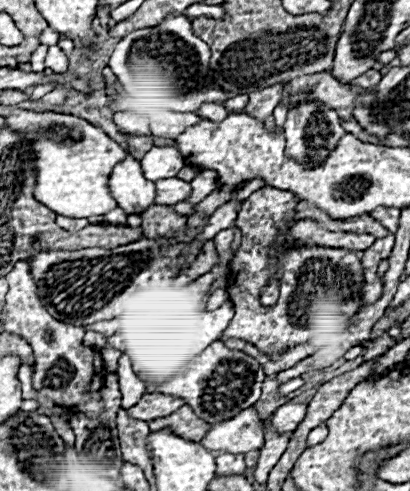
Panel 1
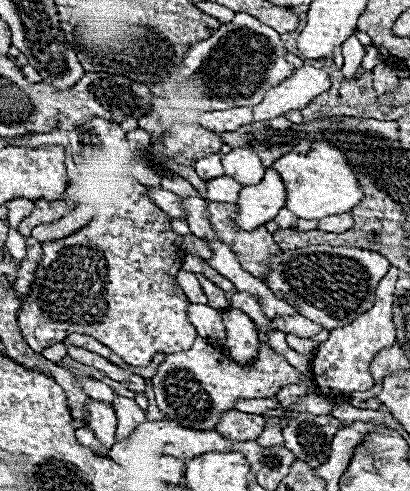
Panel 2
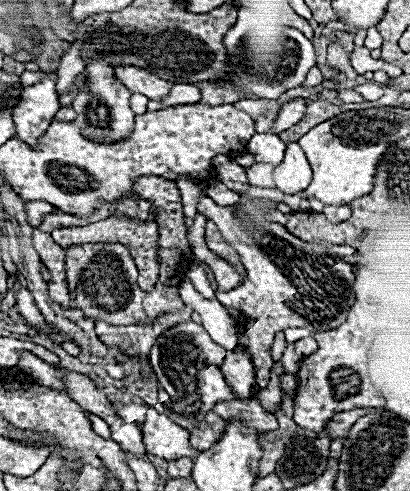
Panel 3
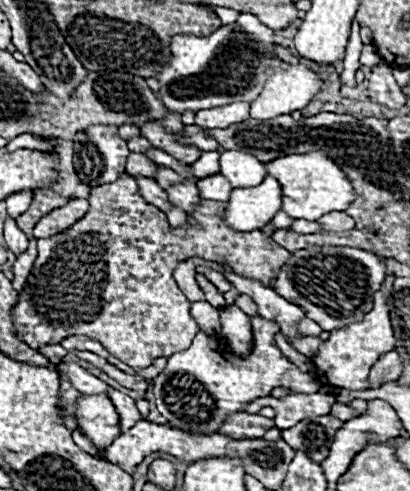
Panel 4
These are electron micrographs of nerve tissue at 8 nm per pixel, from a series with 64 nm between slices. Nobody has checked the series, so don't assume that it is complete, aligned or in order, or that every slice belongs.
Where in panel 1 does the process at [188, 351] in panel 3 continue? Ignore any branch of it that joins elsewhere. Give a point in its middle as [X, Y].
[218, 384]

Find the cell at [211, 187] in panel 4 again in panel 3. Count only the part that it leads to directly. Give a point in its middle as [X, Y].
[261, 175]

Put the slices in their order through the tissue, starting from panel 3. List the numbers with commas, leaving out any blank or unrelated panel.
3, 1, 2, 4

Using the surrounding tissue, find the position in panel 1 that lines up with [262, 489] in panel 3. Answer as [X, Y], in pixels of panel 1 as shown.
[138, 481]

